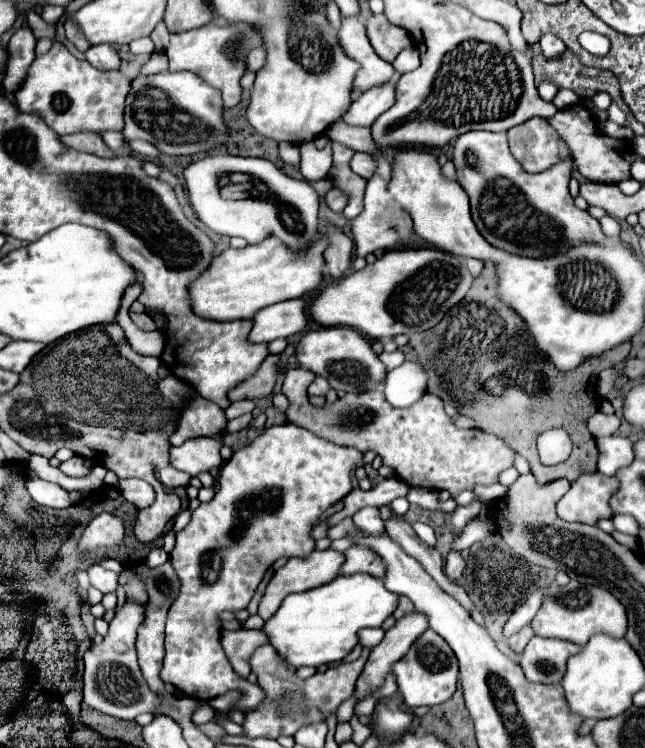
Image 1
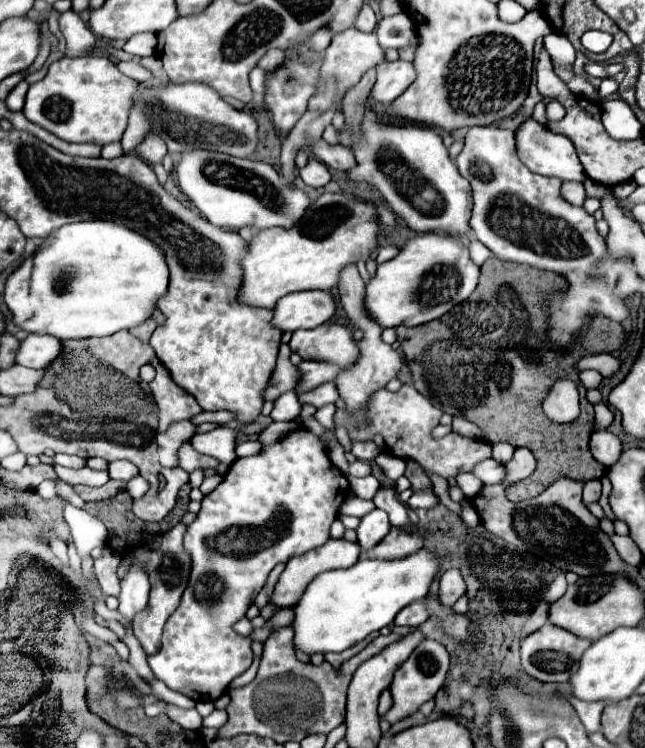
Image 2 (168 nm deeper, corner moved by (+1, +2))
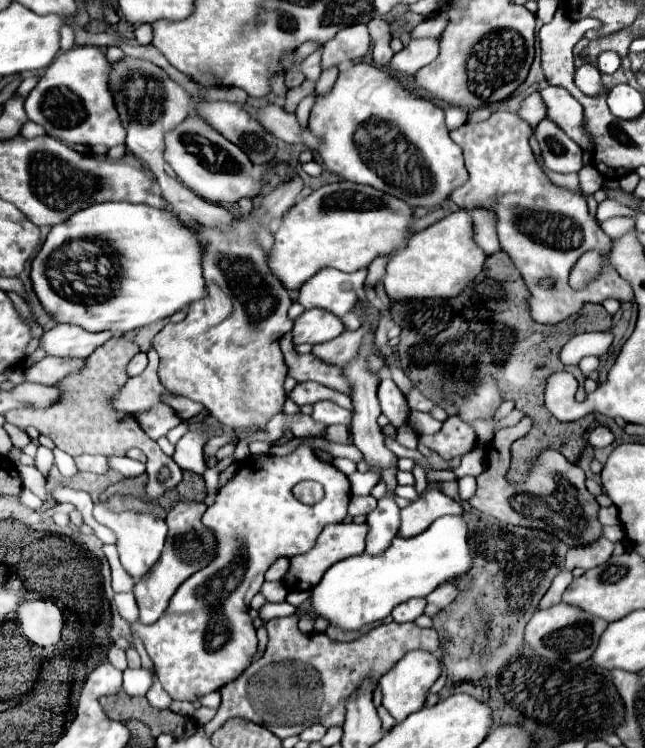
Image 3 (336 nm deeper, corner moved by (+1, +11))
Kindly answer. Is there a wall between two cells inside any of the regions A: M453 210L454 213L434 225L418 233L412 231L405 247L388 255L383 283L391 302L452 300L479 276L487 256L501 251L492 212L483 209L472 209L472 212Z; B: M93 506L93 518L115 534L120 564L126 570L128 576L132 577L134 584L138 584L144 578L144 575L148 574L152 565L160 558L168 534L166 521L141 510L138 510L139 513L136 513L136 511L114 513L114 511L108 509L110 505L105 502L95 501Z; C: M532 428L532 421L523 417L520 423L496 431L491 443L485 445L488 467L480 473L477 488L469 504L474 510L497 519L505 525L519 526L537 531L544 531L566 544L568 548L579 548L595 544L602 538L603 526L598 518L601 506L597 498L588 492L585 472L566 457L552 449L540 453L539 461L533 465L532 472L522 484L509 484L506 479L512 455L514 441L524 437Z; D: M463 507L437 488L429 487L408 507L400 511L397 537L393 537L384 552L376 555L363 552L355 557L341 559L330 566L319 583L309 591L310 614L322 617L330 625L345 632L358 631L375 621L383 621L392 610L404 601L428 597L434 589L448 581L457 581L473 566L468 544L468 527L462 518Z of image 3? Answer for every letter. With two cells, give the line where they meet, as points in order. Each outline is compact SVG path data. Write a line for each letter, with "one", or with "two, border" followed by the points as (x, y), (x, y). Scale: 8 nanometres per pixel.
A: two, border (470, 212), (472, 239), (486, 256)
B: one
C: one
D: two, border (460, 516), (450, 514), (440, 516), (422, 532), (414, 536), (397, 536)

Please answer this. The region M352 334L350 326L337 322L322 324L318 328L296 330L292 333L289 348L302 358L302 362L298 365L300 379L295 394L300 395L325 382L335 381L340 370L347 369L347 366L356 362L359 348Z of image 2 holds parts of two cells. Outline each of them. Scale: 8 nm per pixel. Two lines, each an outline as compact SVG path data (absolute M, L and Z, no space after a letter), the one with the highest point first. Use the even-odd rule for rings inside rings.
M327 323L318 328L301 329L292 333L289 348L302 360L332 362L340 370L356 362L359 348L347 324Z
M302 360L298 365L300 379L295 394L300 395L304 391L312 390L325 384L335 381L339 374L339 366L332 365L332 362L316 360Z

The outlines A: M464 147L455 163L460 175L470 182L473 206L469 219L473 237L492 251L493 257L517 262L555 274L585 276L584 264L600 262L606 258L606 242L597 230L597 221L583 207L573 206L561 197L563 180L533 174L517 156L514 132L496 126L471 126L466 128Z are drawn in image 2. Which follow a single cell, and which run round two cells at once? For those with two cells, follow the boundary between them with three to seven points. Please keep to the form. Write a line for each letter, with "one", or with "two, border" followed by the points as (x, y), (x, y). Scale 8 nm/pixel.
A: one

